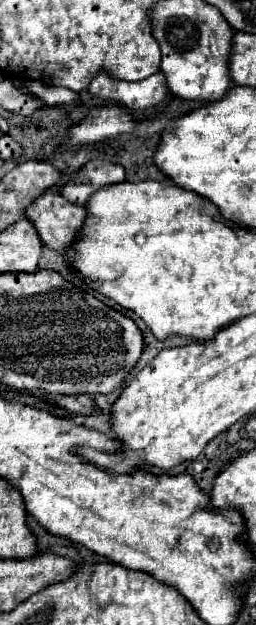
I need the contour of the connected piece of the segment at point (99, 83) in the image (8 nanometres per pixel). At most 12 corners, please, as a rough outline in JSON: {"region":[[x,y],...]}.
{"region":[[101,69],[89,93],[145,111],[165,103],[163,71],[141,83],[119,81]]}

